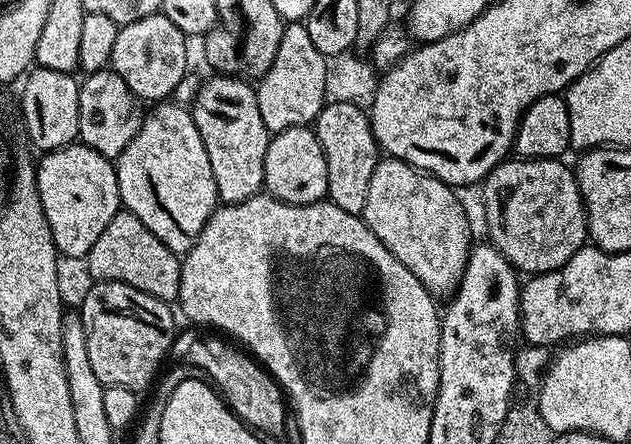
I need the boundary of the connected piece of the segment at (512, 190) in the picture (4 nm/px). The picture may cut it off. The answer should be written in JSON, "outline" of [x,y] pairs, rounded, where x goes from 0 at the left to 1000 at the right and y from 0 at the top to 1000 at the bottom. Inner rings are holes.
{"outline":[[[886,356],[799,358],[762,414],[762,444],[769,468],[770,529],[784,561],[824,615],[853,617],[875,613],[932,547],[930,477],[924,468],[921,428],[911,408],[910,385]]]}

